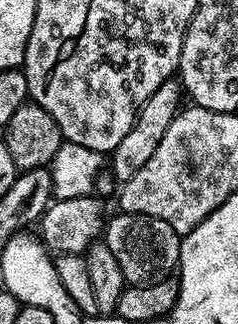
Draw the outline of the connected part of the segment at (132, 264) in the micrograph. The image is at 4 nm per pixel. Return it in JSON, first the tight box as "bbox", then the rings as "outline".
{"bbox":[104,213,182,287],"outline":[[[125,213],[115,214],[115,219],[105,224],[104,241],[108,249],[112,249],[112,254],[116,256],[116,261],[120,265],[120,273],[124,273],[127,284],[143,287],[152,285],[156,281],[164,281],[175,274],[178,266],[178,254],[182,248],[180,237],[168,225],[168,221],[160,221],[156,217],[147,215],[128,215]]]}

